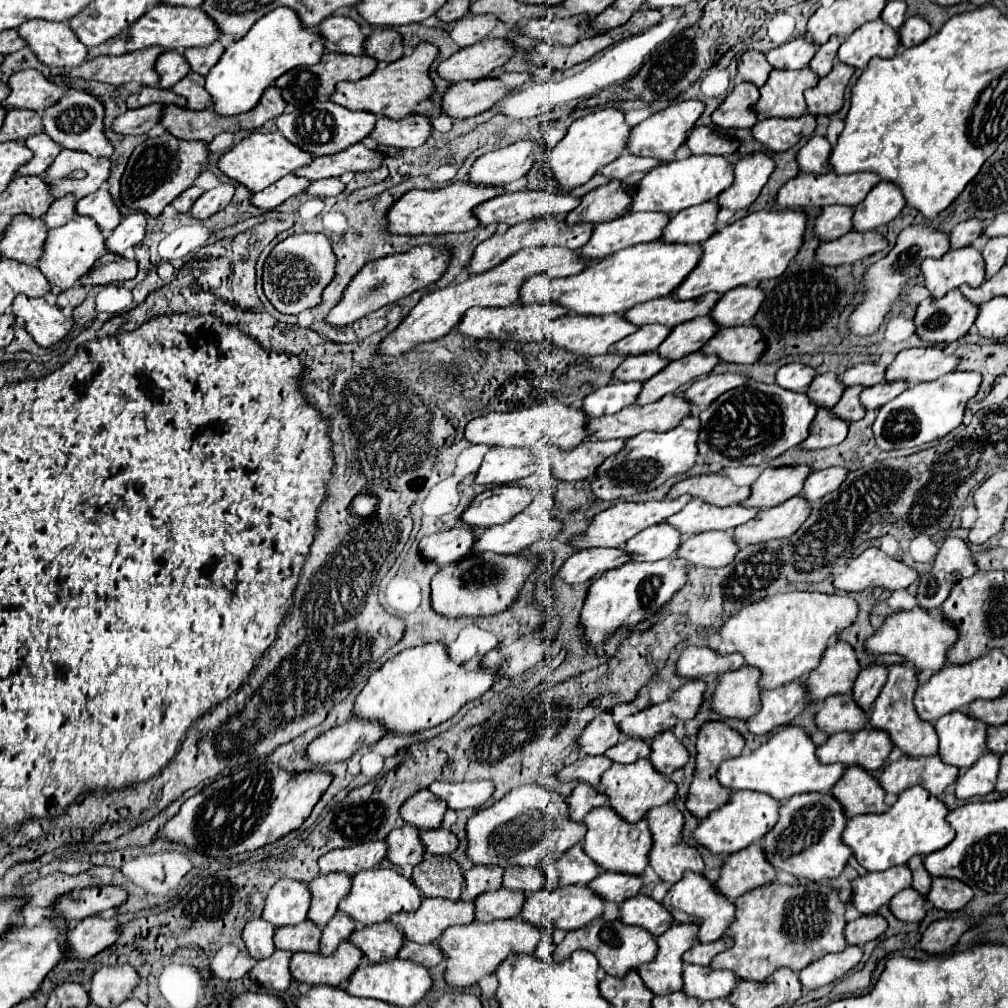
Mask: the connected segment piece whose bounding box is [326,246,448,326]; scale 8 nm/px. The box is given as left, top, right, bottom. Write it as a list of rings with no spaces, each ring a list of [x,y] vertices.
[[[416,246],[408,252],[402,252],[402,254],[392,254],[392,256],[386,256],[386,258],[380,258],[380,260],[374,260],[370,264],[366,264],[354,278],[352,282],[348,284],[346,292],[344,292],[344,298],[338,306],[332,308],[332,312],[326,316],[326,320],[334,326],[346,326],[346,324],[352,324],[360,318],[364,318],[366,314],[386,306],[386,304],[392,304],[432,282],[436,282],[442,272],[446,270],[448,266],[448,250],[444,248],[432,248],[432,246]]]

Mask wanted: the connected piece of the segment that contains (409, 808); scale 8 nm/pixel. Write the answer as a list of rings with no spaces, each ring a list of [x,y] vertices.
[[[420,790],[408,798],[400,808],[400,818],[420,830],[438,828],[446,812],[446,802],[436,798],[430,790]]]

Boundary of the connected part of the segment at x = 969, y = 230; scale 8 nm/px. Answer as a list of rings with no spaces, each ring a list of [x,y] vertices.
[[[966,220],[966,222],[960,222],[952,232],[950,232],[950,244],[952,244],[952,250],[956,248],[964,248],[964,246],[970,246],[984,230],[984,222],[982,220]]]

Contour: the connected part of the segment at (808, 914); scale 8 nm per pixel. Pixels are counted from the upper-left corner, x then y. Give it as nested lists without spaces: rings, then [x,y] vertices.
[[[772,882],[742,894],[734,900],[734,906],[734,924],[728,926],[724,934],[734,940],[734,946],[718,954],[714,962],[710,962],[710,968],[730,970],[740,980],[764,982],[778,968],[800,972],[814,960],[830,952],[842,952],[848,946],[844,938],[846,906],[840,902],[838,892],[826,882],[800,886],[780,886]]]

